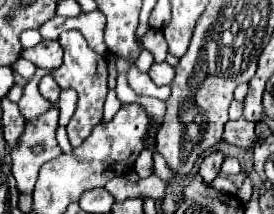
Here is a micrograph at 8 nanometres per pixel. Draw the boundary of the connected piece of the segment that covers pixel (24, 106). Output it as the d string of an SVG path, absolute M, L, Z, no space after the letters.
M37 68L35 76L33 76L31 80L27 80L27 84L25 84L25 92L23 92L23 98L19 100L18 106L21 114L23 114L27 120L33 120L35 116L39 116L39 114L43 114L45 110L51 108L51 102L45 100L45 98L39 94L39 90L37 90L37 84L39 84L39 80L41 80L45 74L49 74L49 72Z

